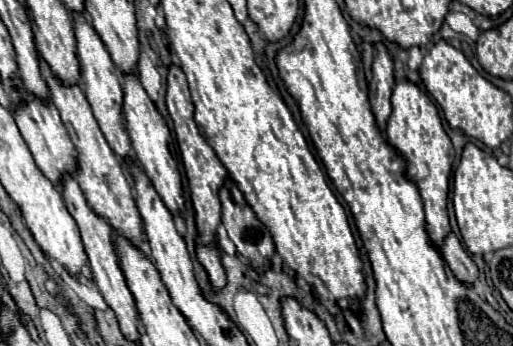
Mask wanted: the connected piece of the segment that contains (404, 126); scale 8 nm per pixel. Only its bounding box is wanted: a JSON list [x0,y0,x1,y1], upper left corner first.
[385,78,453,244]

